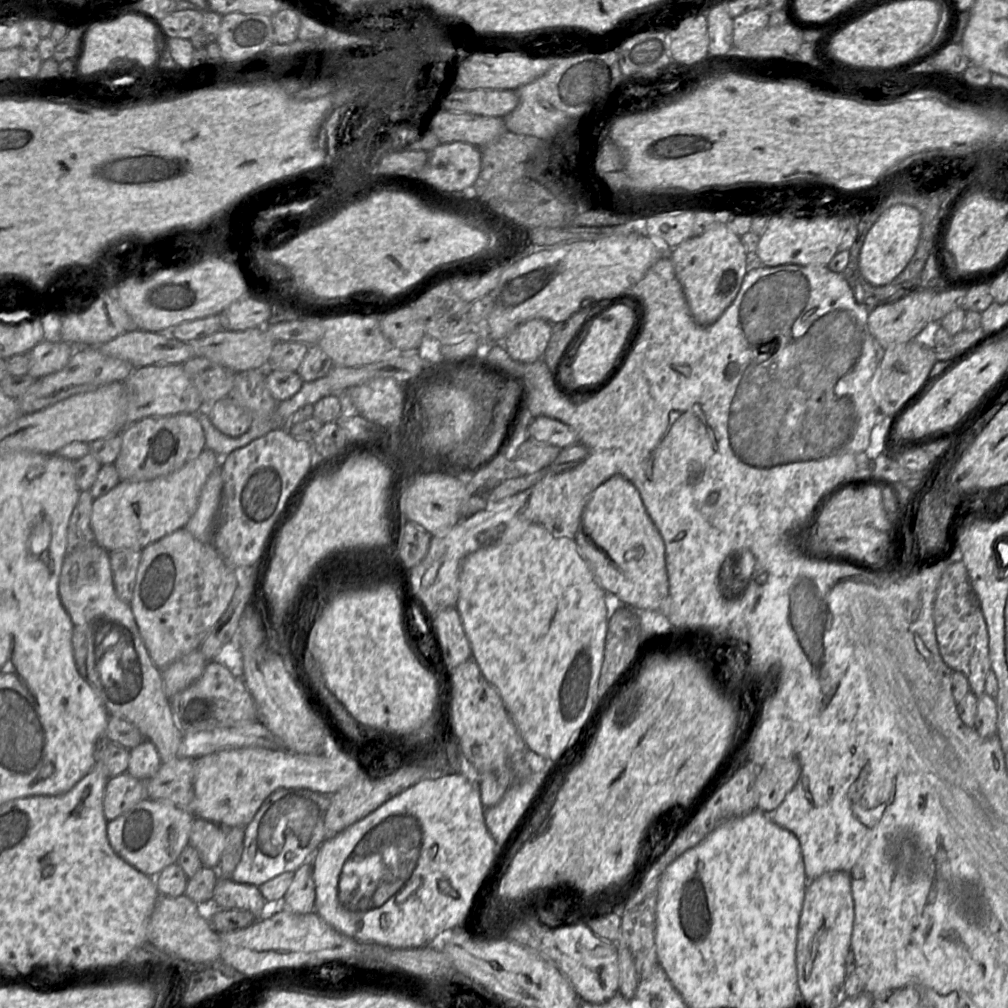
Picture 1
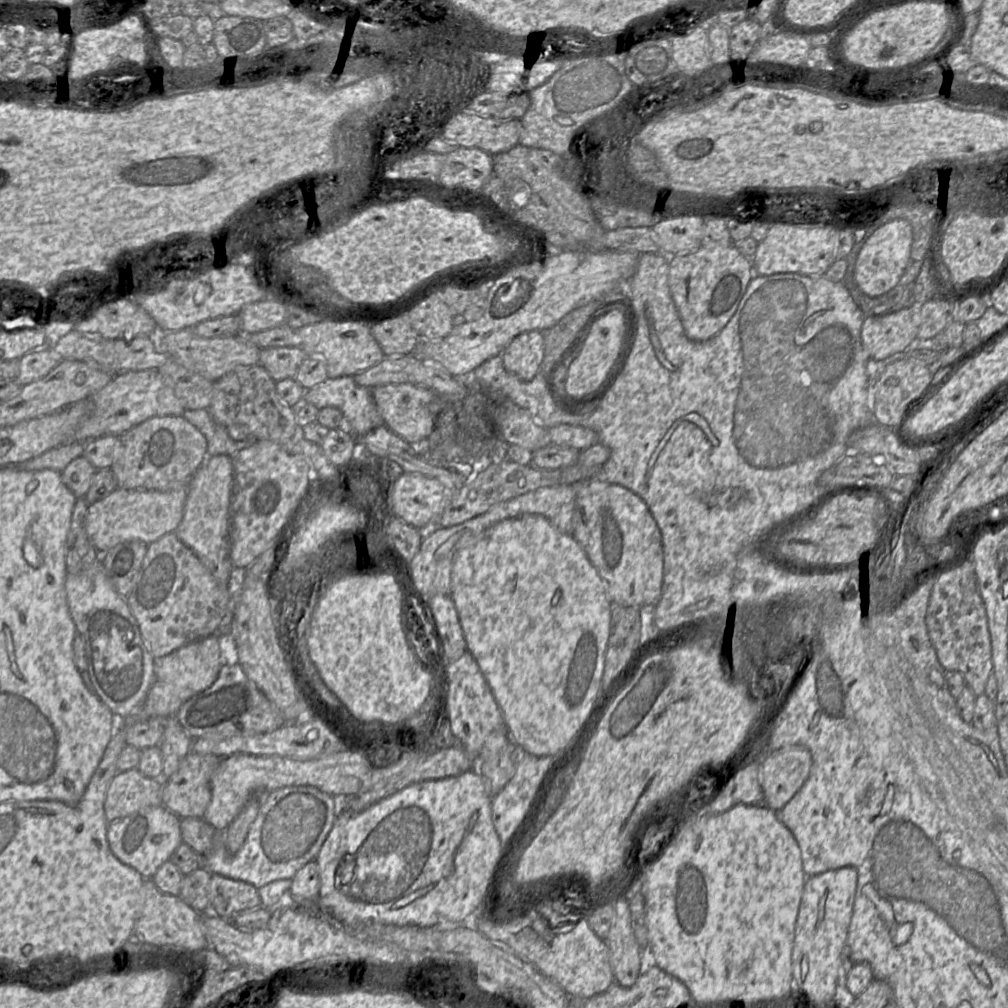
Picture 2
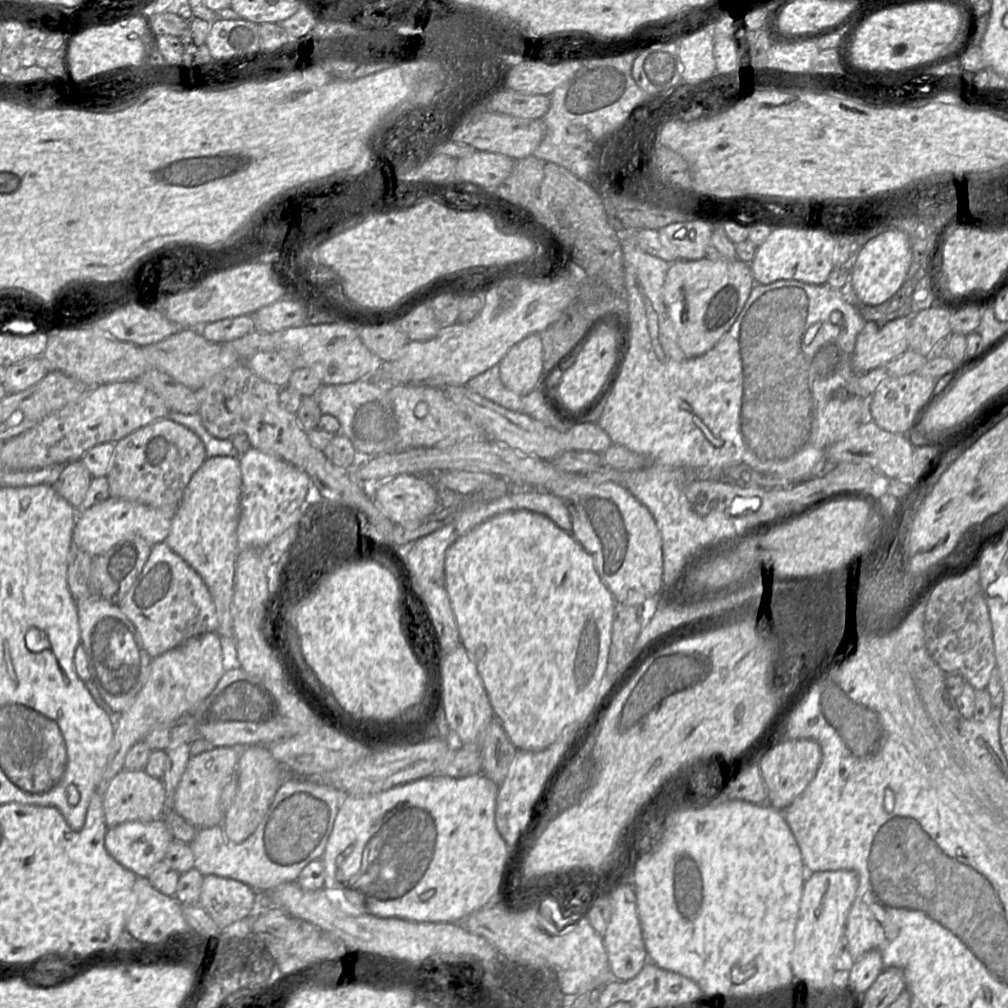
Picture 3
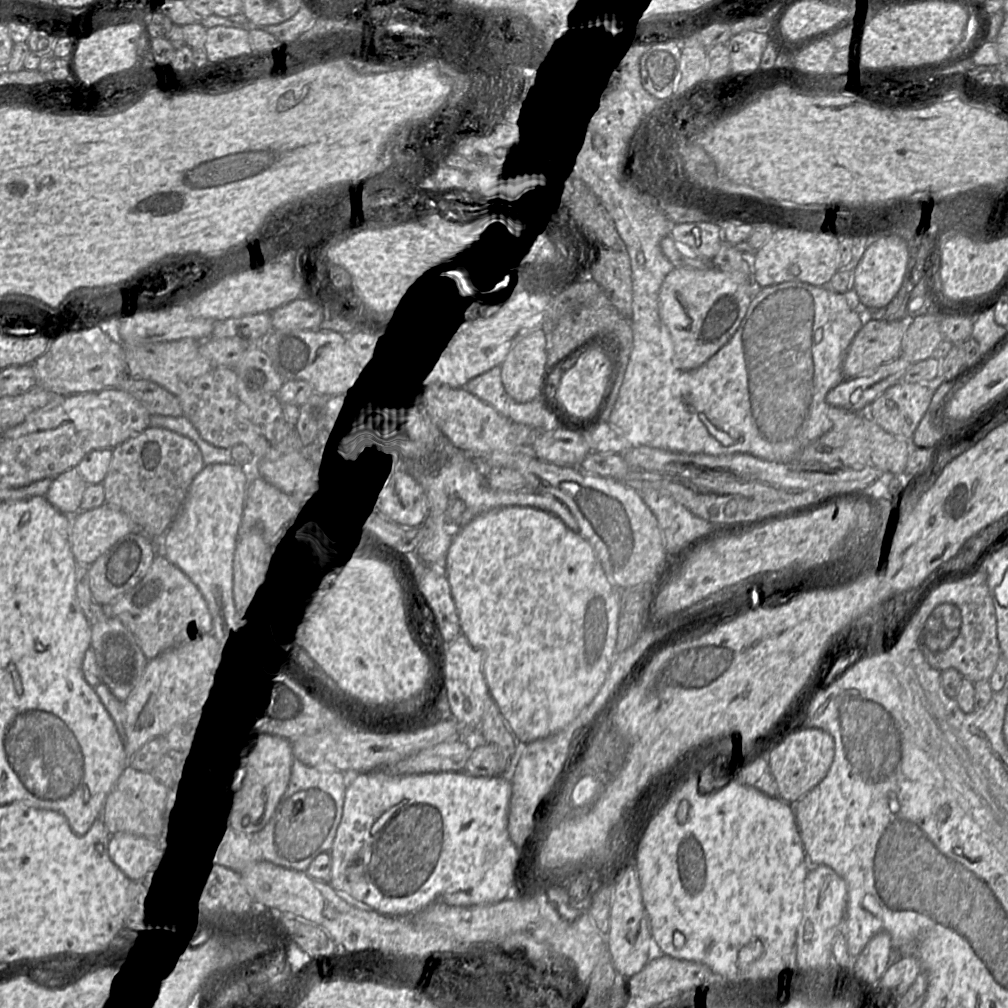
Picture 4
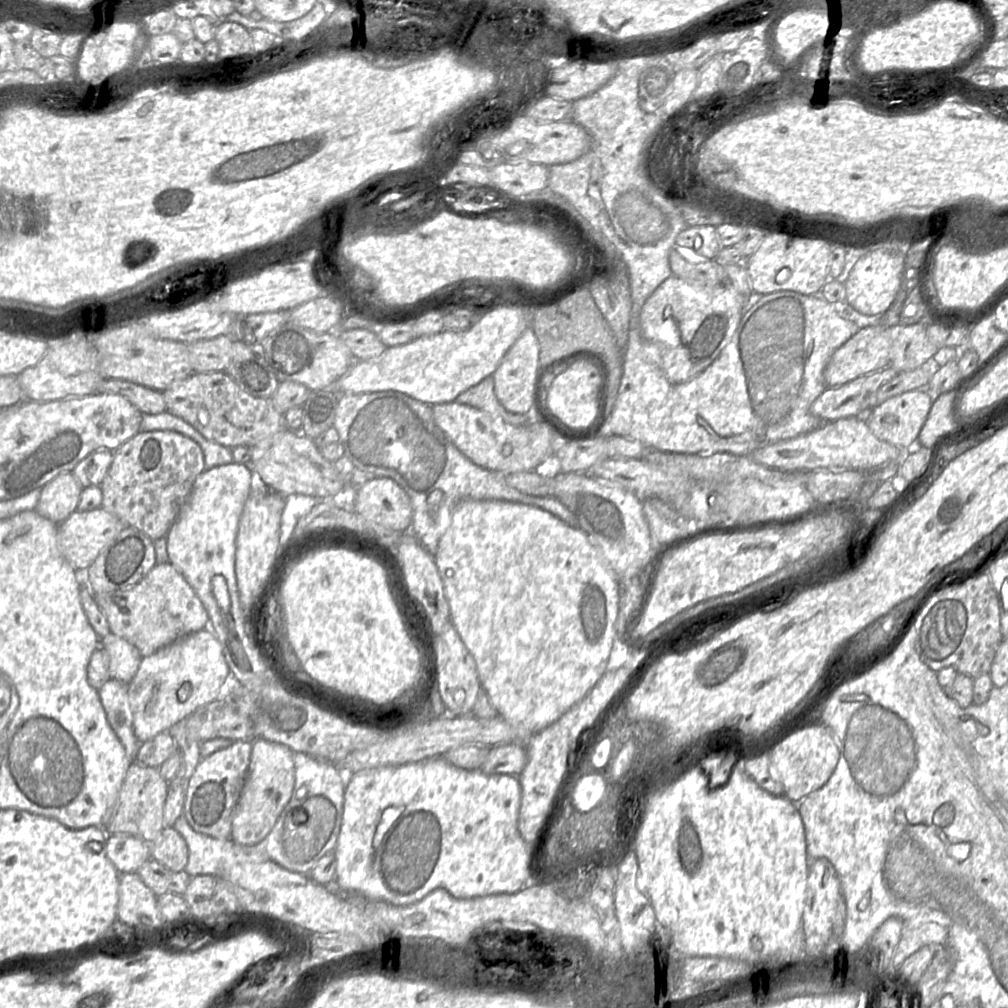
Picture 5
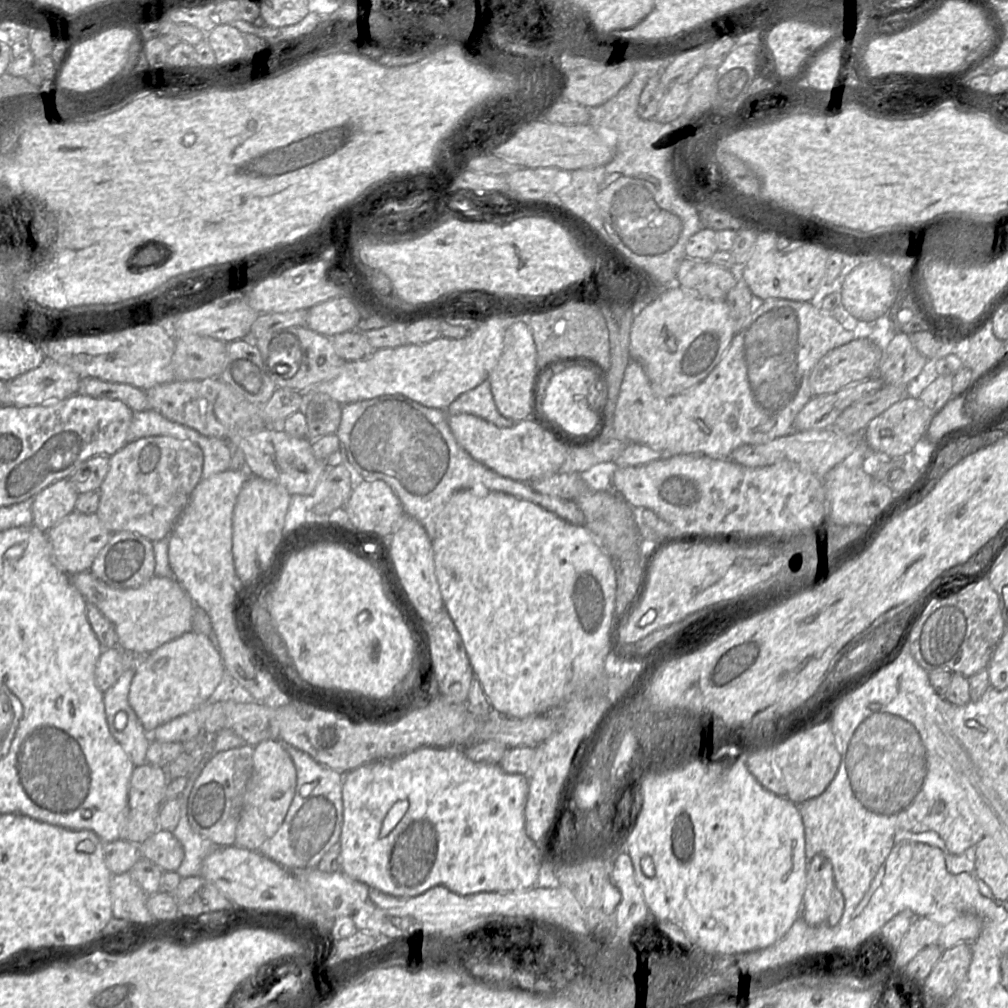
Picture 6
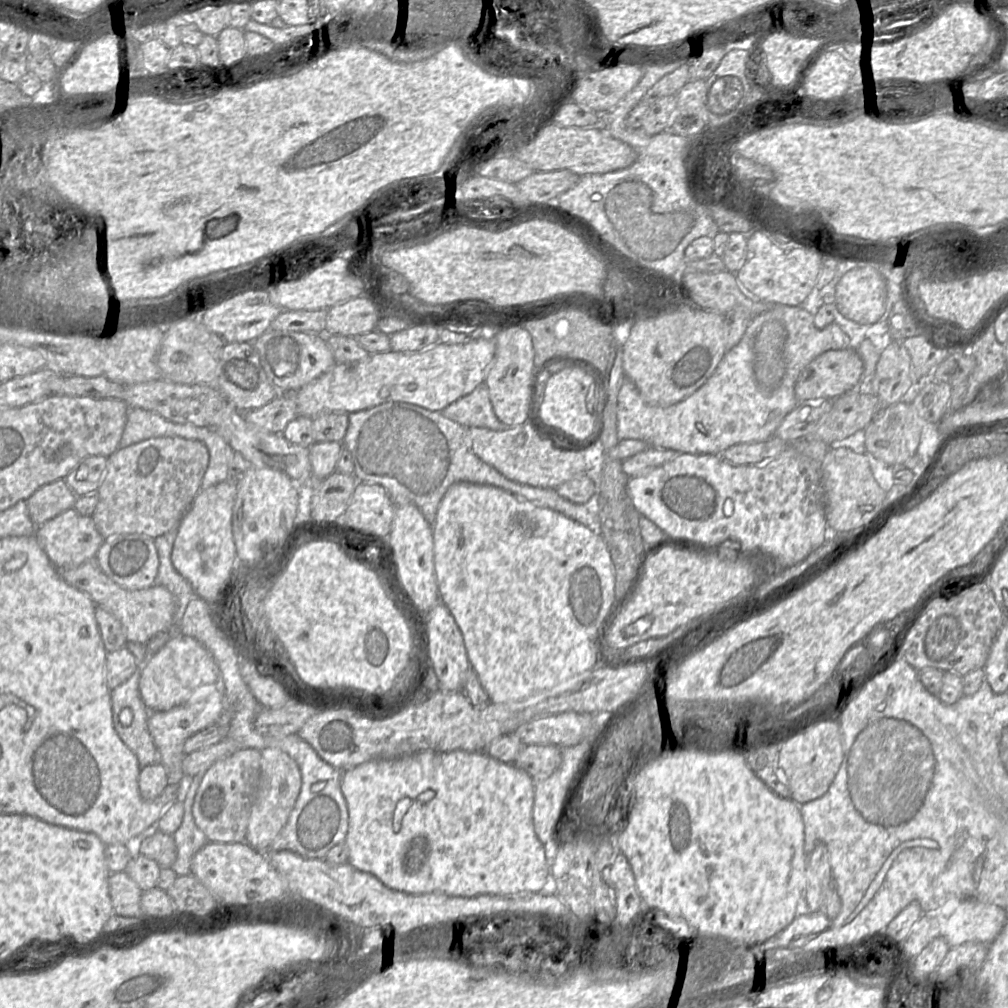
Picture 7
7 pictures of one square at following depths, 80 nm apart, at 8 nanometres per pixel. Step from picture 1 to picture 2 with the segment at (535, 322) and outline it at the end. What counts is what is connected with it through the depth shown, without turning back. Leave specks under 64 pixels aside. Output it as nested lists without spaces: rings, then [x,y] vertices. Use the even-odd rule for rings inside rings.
[[[537,330],[516,336],[502,352],[505,369],[523,381],[532,380],[544,359],[544,337]]]

